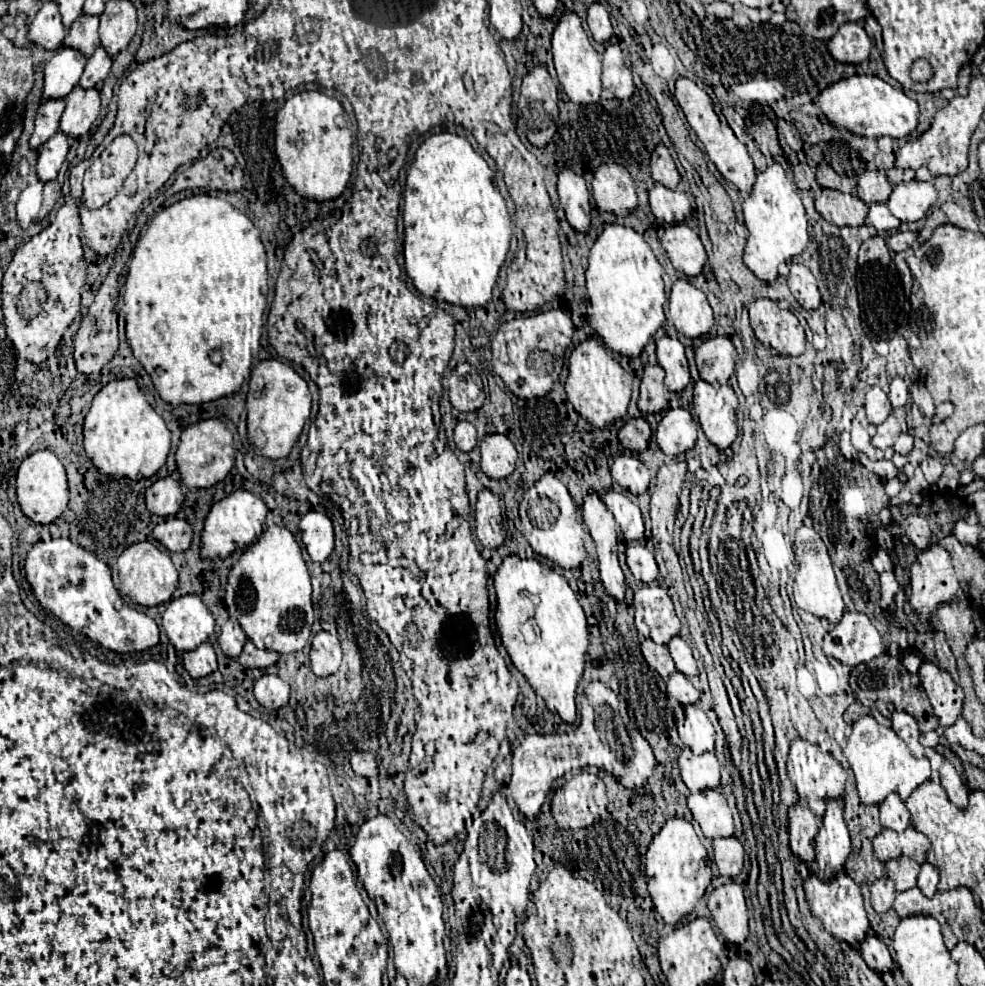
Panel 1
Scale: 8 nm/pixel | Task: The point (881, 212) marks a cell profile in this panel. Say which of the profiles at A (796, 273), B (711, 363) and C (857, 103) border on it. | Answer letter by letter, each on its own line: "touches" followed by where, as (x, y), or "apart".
A: apart
B: apart
C: apart

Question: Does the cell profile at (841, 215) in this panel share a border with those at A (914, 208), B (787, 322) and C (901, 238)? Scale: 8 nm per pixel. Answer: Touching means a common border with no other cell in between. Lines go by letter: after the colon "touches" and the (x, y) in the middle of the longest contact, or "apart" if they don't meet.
A: apart
B: apart
C: apart

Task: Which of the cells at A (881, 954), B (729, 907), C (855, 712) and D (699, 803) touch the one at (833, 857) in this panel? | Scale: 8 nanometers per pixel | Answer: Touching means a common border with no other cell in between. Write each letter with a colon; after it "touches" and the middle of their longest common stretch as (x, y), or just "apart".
A: apart
B: apart
C: apart
D: apart

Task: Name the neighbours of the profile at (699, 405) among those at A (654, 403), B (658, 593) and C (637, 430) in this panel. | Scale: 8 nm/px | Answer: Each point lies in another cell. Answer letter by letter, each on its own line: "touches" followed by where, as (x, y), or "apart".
A: apart
B: apart
C: apart

